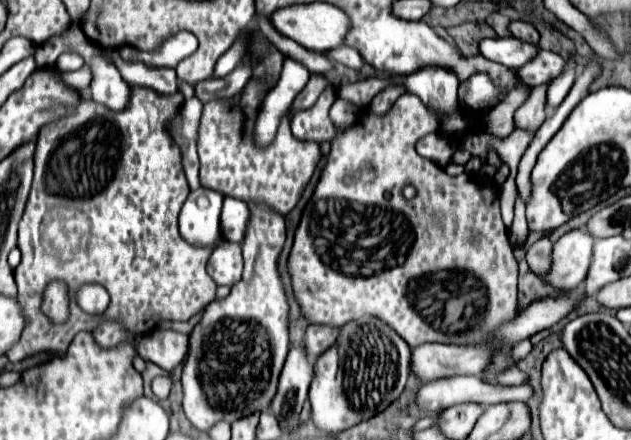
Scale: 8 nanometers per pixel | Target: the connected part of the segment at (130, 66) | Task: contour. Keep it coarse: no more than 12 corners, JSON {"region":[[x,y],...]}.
{"region":[[101,48],[125,82],[153,88],[159,94],[177,92],[173,68],[153,68],[125,62],[117,50]]}

